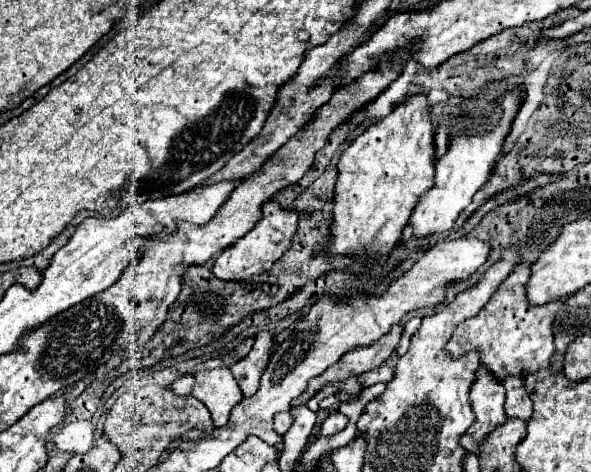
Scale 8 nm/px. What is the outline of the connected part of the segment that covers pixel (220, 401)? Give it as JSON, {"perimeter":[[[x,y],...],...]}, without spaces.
{"perimeter":[[[221,366],[215,370],[203,370],[195,374],[193,396],[207,406],[213,424],[223,426],[229,420],[229,412],[243,400],[243,394],[229,368]]]}

